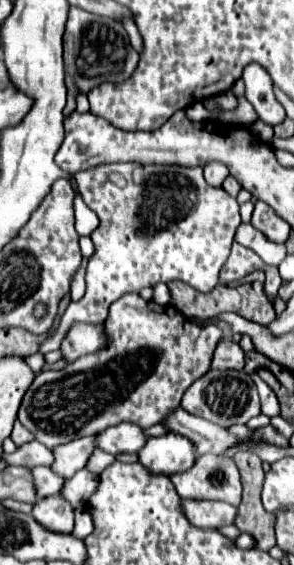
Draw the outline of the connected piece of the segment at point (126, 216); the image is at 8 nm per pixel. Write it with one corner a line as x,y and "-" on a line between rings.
107,164
95,166
95,170
83,170
75,174
83,202
99,216
99,228
91,234
95,244
95,254
89,258
85,282
87,292
81,300
71,302
61,316
57,332
47,338
39,352
59,350
69,326
73,322
103,324
111,302
127,292
139,292
141,288
155,286
159,282
181,280
199,292
209,292
219,282
219,270
225,264
235,232
241,224
239,204
223,188
213,188
205,182
203,170
199,166
141,166
141,164

